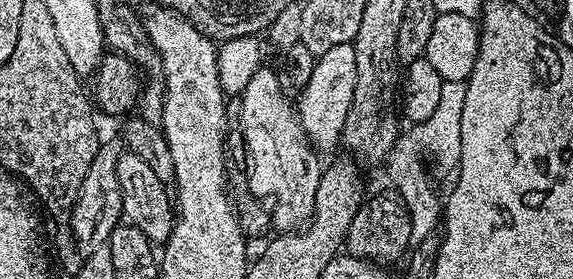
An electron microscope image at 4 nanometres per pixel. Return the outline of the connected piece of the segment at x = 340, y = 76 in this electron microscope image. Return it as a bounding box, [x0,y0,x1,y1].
[295,44,355,153]

